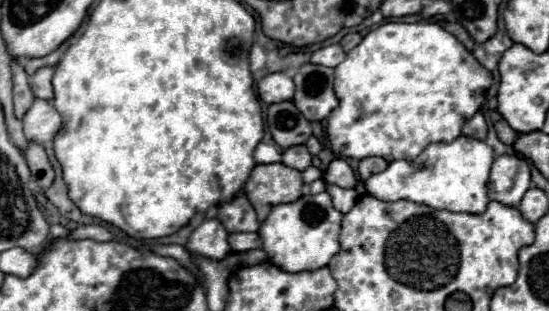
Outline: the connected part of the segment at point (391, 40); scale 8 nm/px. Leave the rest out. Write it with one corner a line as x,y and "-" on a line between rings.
387,22
371,30
335,68
335,94
339,98
339,106
327,116
327,138
331,142
331,150
353,160
381,156
387,162
413,162
427,144
459,138
463,122
473,118
481,108
491,84
491,72
483,68
455,36
439,24

